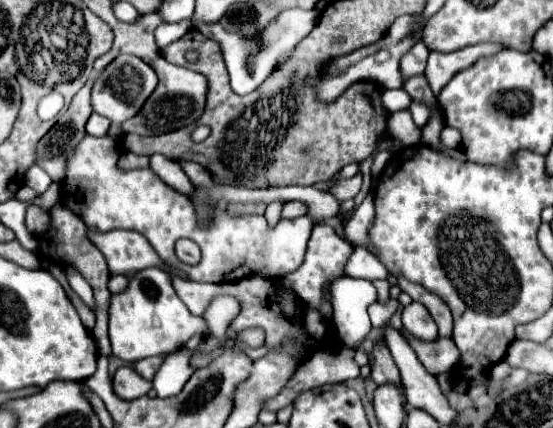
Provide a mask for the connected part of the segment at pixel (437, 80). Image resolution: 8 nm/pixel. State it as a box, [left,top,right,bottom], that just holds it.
[426,43,508,95]

